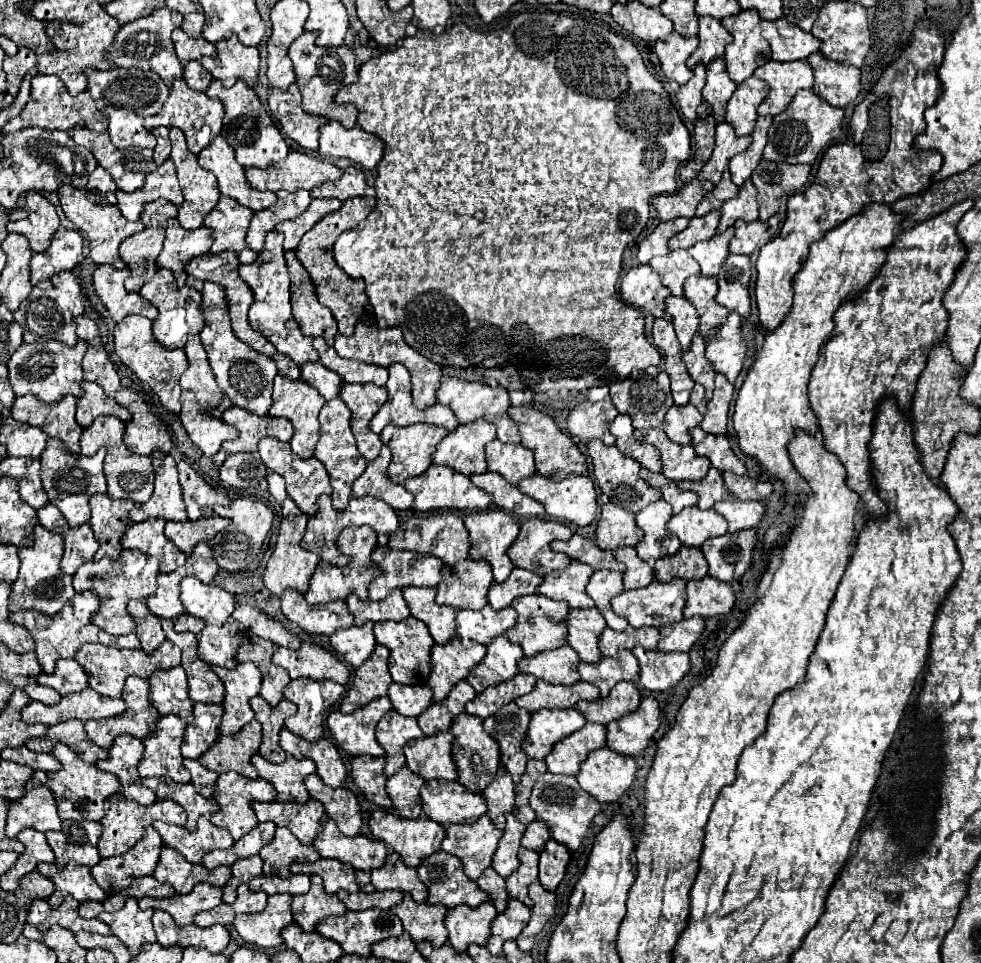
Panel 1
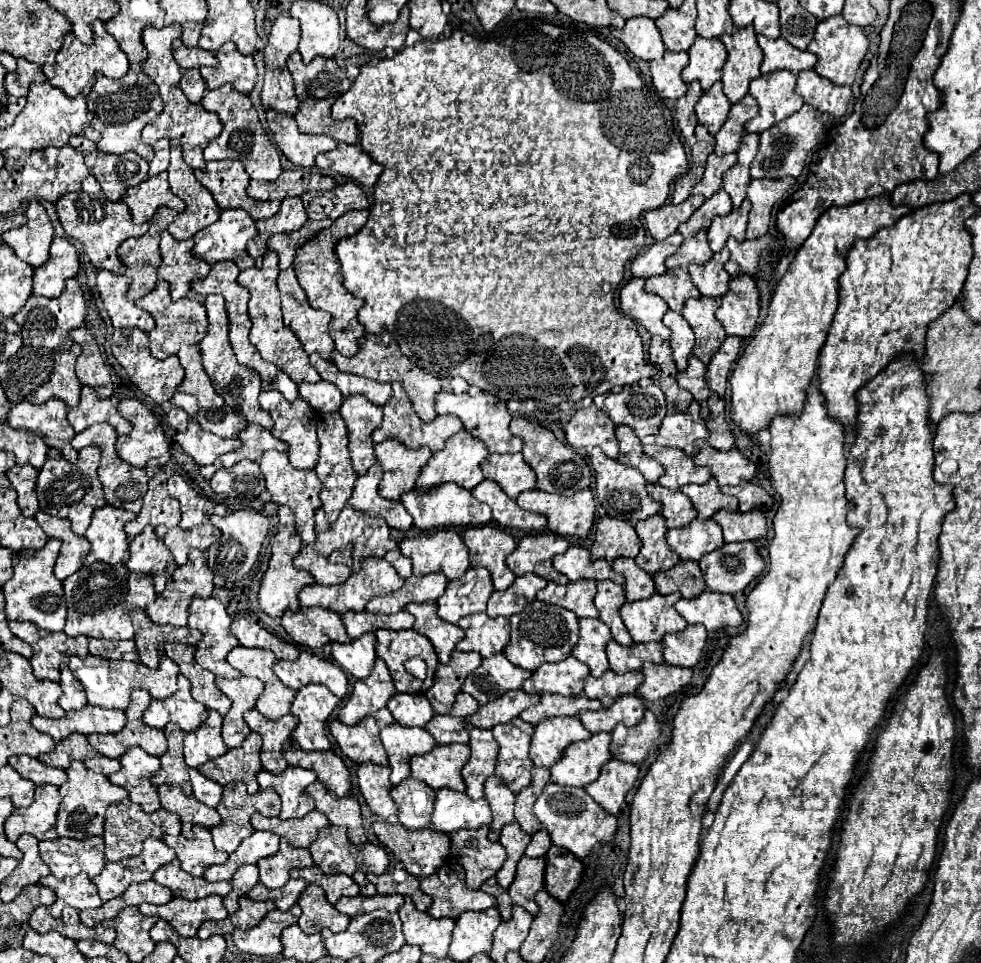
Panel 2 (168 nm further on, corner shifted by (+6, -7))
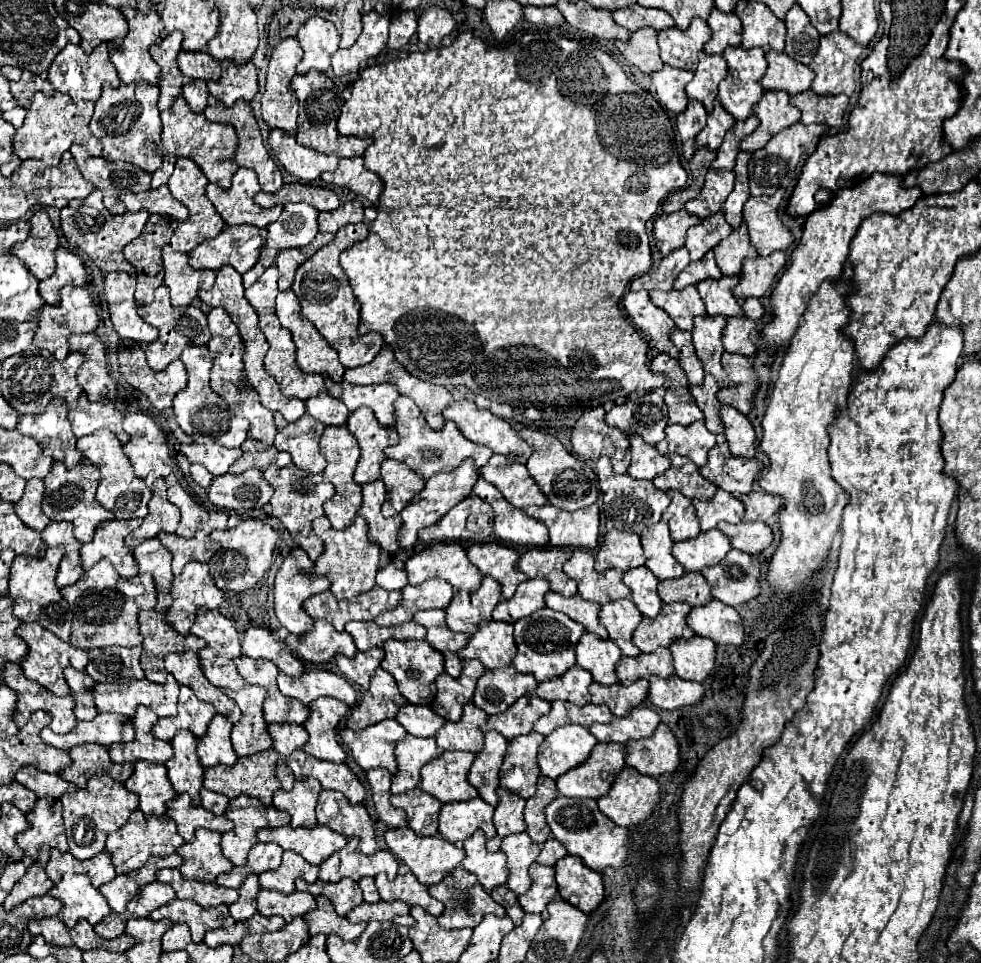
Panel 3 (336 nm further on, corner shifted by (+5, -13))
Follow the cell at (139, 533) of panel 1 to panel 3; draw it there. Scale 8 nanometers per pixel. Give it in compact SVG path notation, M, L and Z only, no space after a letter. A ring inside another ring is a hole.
M157 537L143 541L141 545L137 545L133 549L135 561L139 565L139 573L151 573L155 579L155 587L157 587L157 595L159 599L165 597L165 607L169 607L169 587L173 581L173 573L171 573L171 553L161 545L161 541Z

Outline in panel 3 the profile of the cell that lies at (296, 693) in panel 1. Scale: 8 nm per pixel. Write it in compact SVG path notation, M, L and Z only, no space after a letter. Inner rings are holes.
M319 697L307 707L309 717L303 727L309 733L309 741L303 745L303 751L315 759L343 763L347 755L339 743L337 723L349 713L349 707L329 697Z

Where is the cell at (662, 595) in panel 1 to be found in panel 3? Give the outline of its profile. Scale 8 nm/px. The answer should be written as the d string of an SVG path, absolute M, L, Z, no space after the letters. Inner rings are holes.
M687 603L663 605L657 617L643 617L633 633L633 645L643 653L651 653L657 647L669 647L675 639L691 639L695 633L687 627L685 615L691 611Z

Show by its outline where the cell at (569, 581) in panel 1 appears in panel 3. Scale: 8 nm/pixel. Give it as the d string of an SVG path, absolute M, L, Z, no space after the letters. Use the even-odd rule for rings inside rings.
M547 591L545 605L551 607L551 609L555 609L555 611L561 611L561 613L569 615L573 621L585 625L585 629L589 633L595 633L599 637L607 637L607 629L597 619L597 613L599 613L601 605L597 605L593 601L587 601L581 595L563 597L563 595L555 593L555 591Z

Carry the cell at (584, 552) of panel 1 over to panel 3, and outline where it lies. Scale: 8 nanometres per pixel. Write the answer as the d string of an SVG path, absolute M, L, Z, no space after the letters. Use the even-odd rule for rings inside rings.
M573 551L571 559L565 561L563 571L569 579L577 581L579 595L587 597L589 601L603 605L605 601L629 597L629 587L621 581L623 575L617 569L597 573L593 567L593 555L589 551Z

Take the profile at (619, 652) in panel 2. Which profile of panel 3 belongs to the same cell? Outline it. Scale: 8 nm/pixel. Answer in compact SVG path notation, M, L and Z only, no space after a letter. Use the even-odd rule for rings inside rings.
M661 647L653 653L639 653L637 657L621 657L617 663L617 677L621 685L631 685L637 679L647 679L649 675L669 677L673 675L673 663L669 649Z

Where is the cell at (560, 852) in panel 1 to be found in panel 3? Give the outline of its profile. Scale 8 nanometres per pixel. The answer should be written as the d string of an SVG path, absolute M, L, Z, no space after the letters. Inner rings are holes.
M573 855L563 857L555 865L555 881L561 899L569 901L583 913L591 913L603 901L603 881L597 871L585 869Z

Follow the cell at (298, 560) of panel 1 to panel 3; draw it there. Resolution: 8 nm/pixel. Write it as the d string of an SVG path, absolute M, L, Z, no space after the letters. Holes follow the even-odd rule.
M293 547L291 553L285 557L283 565L279 567L277 575L275 575L275 587L273 587L273 593L275 593L275 615L277 615L279 623L281 623L287 631L291 631L291 633L295 633L295 635L301 635L301 633L309 631L311 625L313 625L313 619L303 611L301 603L303 603L307 597L311 597L311 595L315 595L315 593L323 593L323 591L329 589L329 583L325 581L325 577L307 577L307 575L305 575L305 571L309 571L311 565L313 565L313 561L309 559L309 555L307 555L303 549Z

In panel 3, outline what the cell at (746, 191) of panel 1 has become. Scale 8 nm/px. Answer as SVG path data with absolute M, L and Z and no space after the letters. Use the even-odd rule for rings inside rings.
M743 221L741 227L733 229L729 237L725 237L715 249L715 261L723 275L739 275L741 273L741 261L757 257L757 251L753 251L753 245L749 241L747 223Z

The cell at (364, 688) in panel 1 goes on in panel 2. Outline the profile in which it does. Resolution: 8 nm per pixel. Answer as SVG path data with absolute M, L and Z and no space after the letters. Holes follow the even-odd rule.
M376 659L370 675L356 681L350 697L338 711L338 719L346 725L356 725L378 709L386 707L388 699L396 693L390 671L382 659Z

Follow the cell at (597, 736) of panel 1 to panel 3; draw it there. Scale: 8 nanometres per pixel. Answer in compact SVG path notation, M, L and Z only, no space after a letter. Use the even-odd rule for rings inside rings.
M597 743L585 765L577 765L557 777L557 789L565 797L603 797L619 769L625 767L625 745Z

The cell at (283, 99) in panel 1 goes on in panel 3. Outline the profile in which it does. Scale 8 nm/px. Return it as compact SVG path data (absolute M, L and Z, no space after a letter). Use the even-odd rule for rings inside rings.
M271 129L269 145L279 159L279 163L301 181L315 181L323 171L337 169L337 155L325 155L315 149L301 147L295 137L283 133L281 129Z

